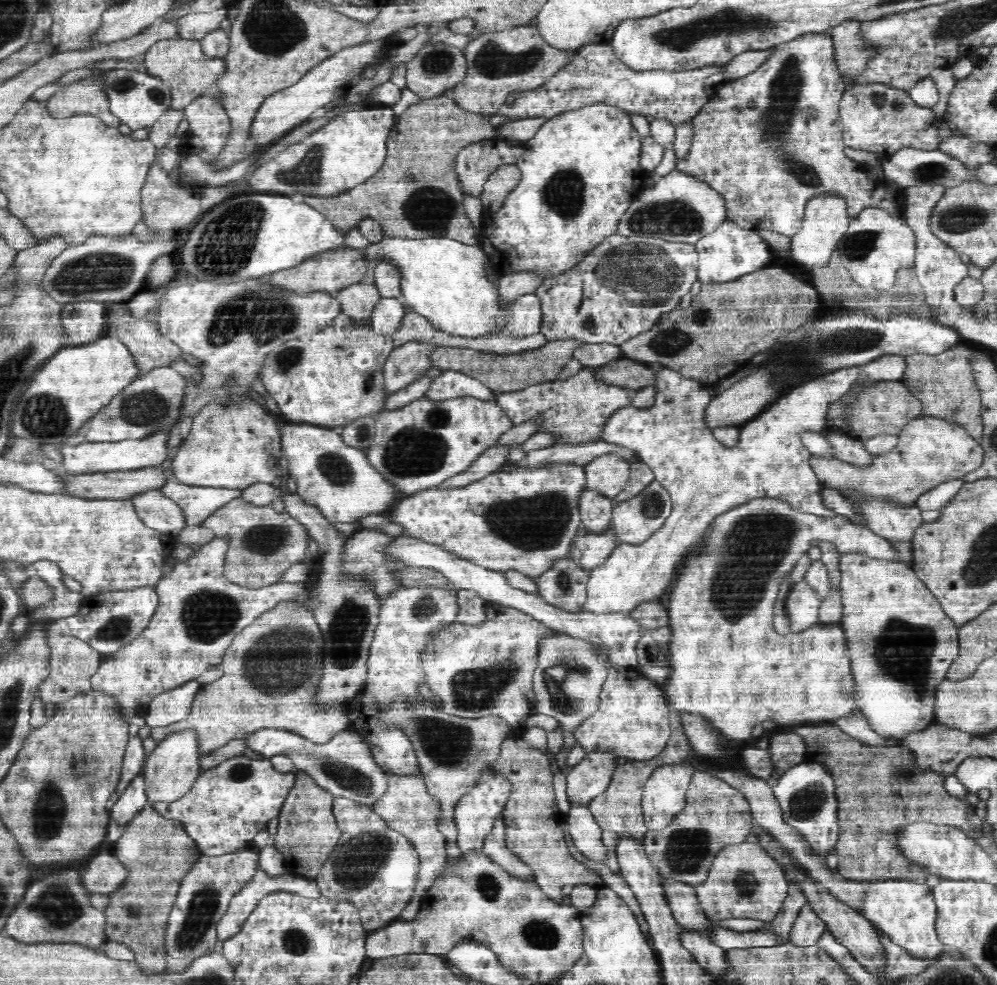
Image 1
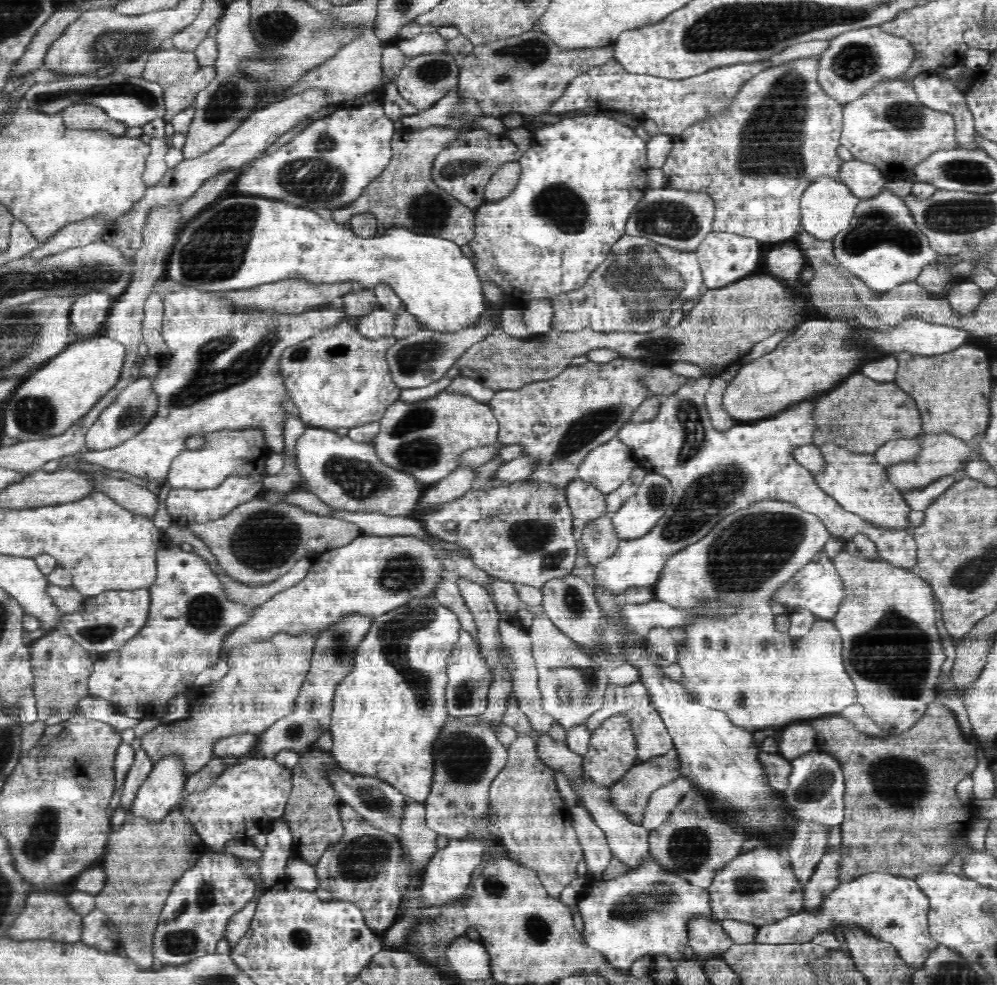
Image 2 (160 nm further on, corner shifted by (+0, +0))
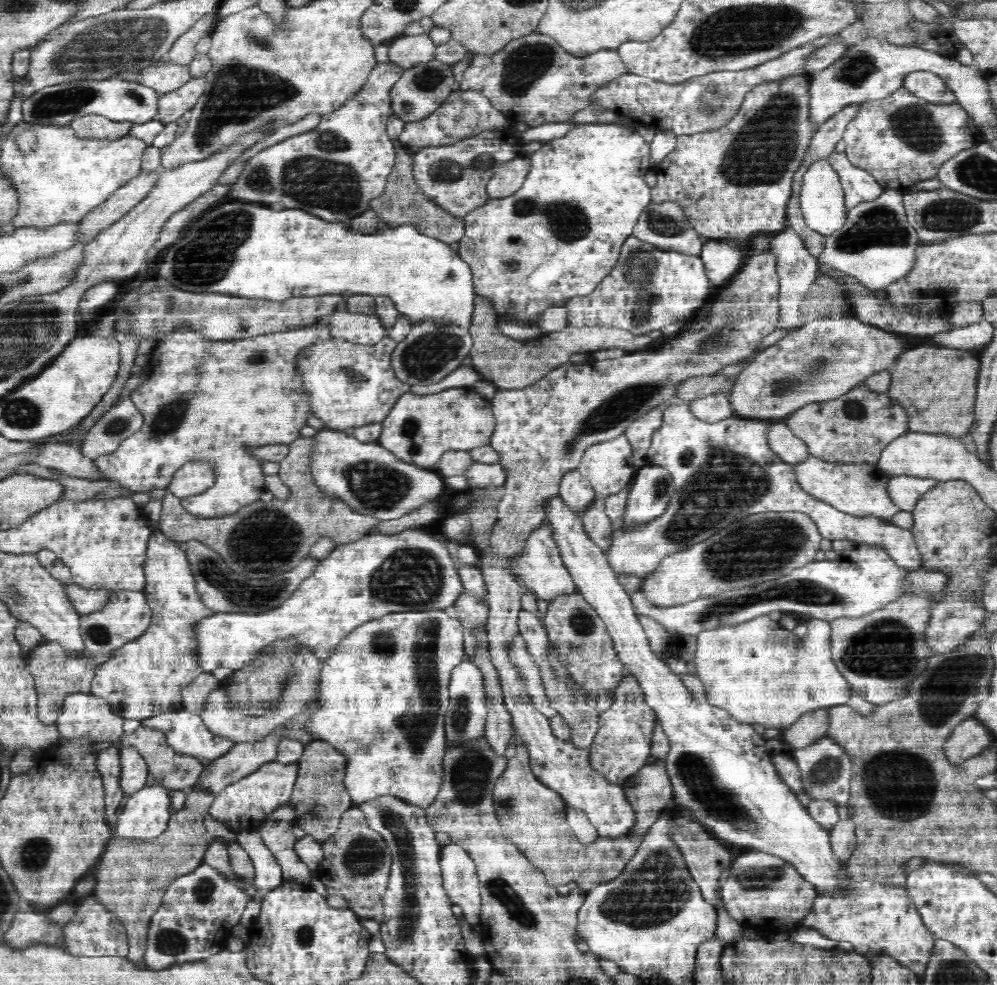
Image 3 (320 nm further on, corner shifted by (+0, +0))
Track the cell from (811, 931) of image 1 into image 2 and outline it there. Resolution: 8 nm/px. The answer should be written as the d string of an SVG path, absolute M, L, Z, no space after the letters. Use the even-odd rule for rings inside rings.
M840 848L834 852L828 850L820 859L814 876L808 886L804 887L801 911L805 914L820 914L824 904L835 888L839 886L837 863Z

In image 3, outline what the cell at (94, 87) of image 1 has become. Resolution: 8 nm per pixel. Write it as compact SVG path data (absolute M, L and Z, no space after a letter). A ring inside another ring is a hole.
M84 114L76 116L68 122L68 126L74 130L76 136L86 138L109 138L116 140L129 134L133 123L110 120L100 114Z

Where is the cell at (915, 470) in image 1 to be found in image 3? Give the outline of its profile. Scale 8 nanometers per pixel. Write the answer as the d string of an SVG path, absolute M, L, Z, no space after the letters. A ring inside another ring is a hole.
M774 421L774 430L769 437L772 450L786 463L796 466L812 458L810 446L794 435L794 432L783 422Z

